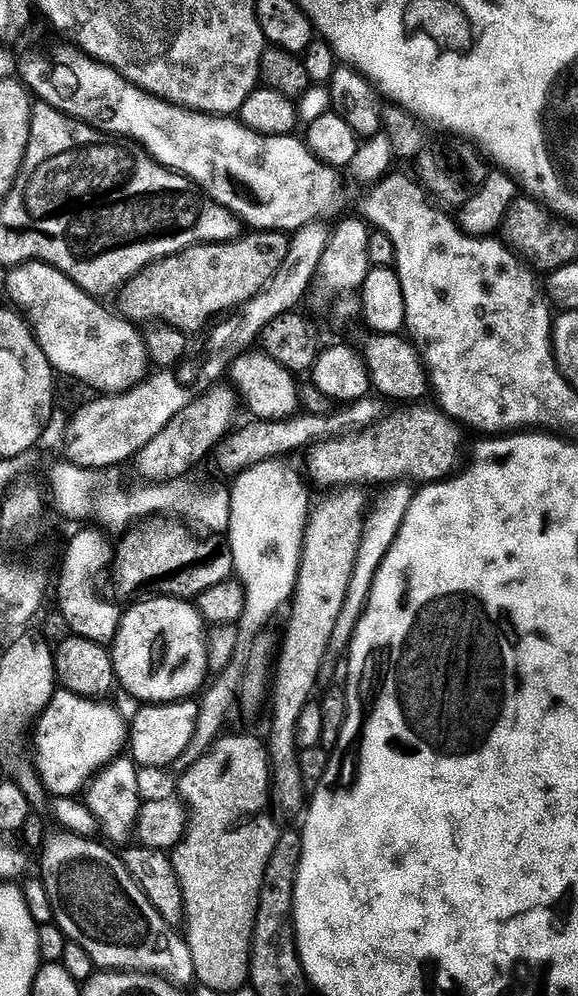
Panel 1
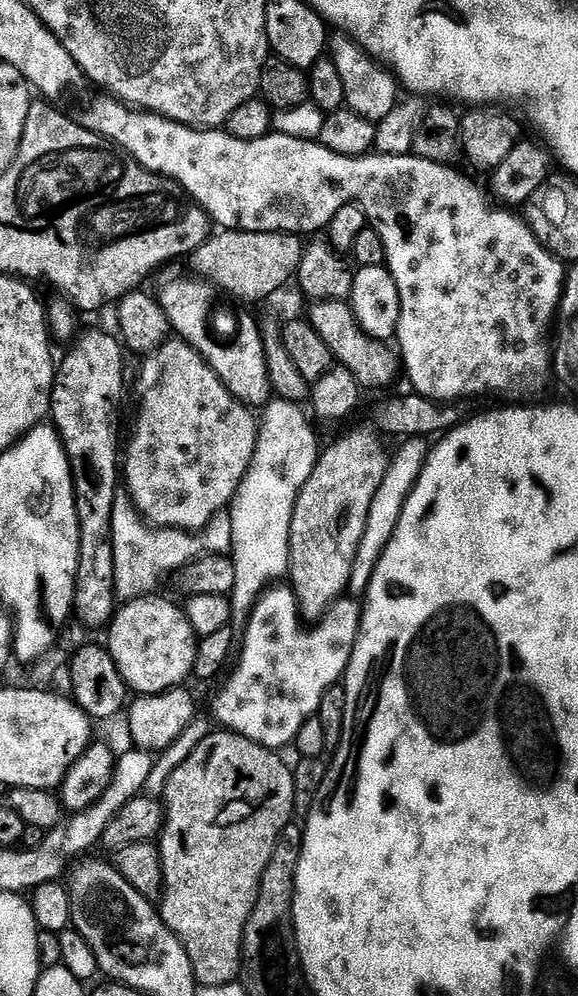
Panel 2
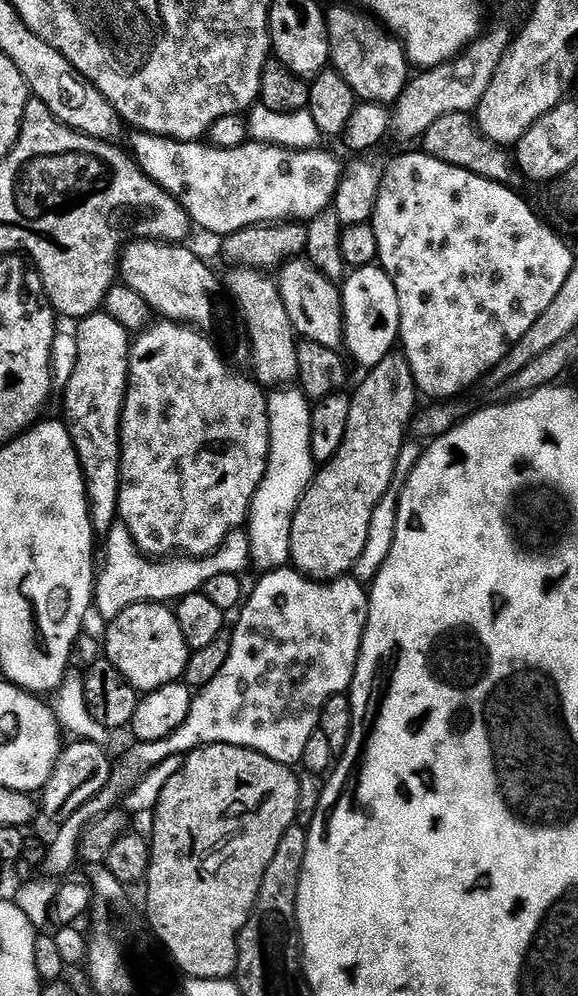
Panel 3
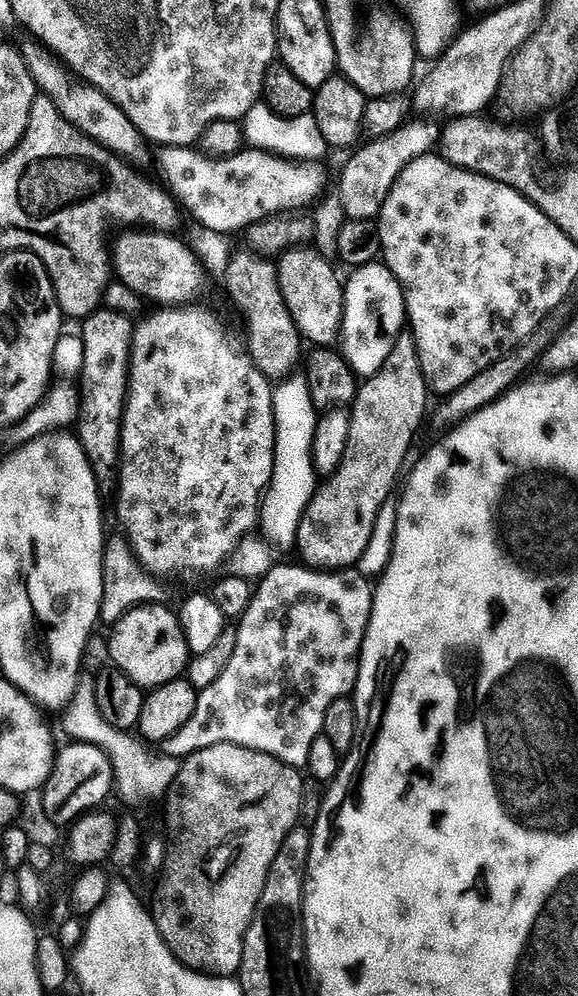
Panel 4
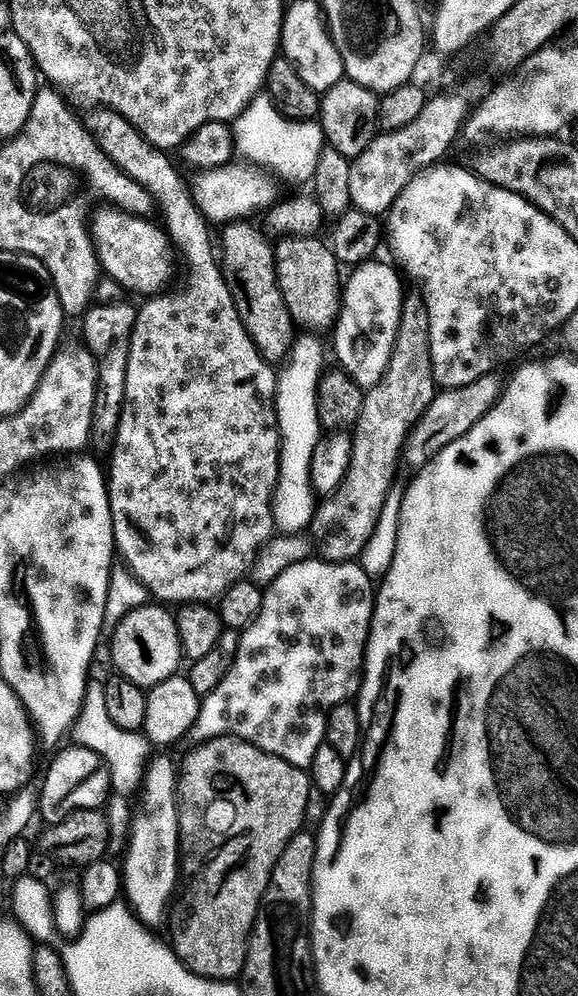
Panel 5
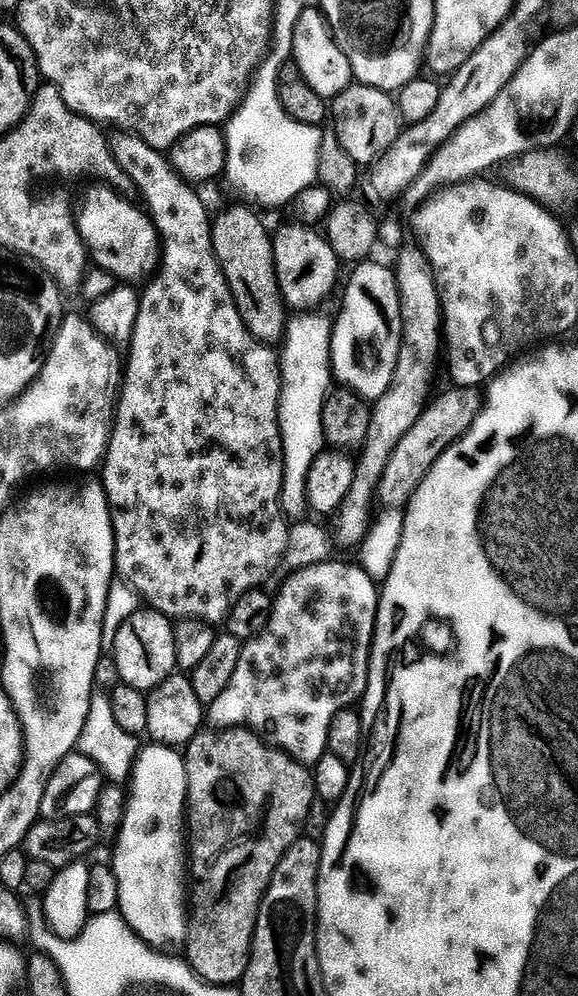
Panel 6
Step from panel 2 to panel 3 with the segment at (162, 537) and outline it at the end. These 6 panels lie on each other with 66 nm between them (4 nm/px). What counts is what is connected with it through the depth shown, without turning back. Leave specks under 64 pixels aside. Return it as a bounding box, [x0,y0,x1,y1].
[94,522,251,622]

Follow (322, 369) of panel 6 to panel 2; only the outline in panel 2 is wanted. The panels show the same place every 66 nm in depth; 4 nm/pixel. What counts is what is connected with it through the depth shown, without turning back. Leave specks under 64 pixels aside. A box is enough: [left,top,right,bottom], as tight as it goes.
[230,398,322,630]

